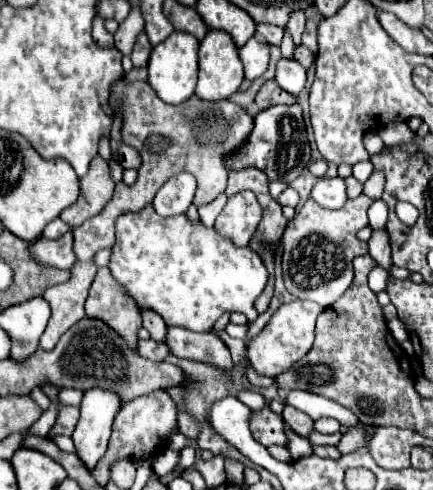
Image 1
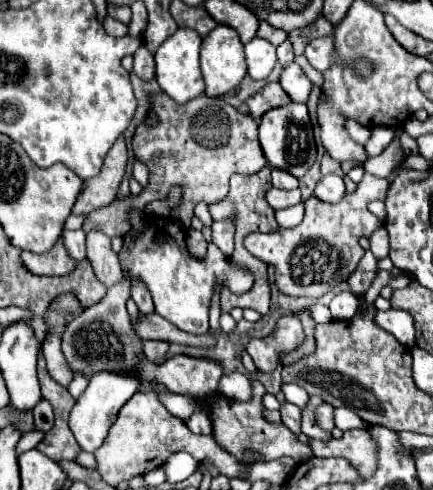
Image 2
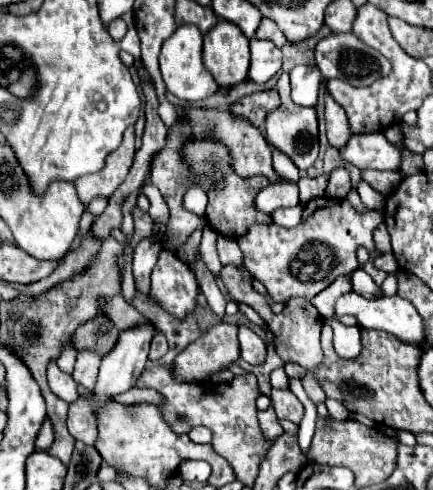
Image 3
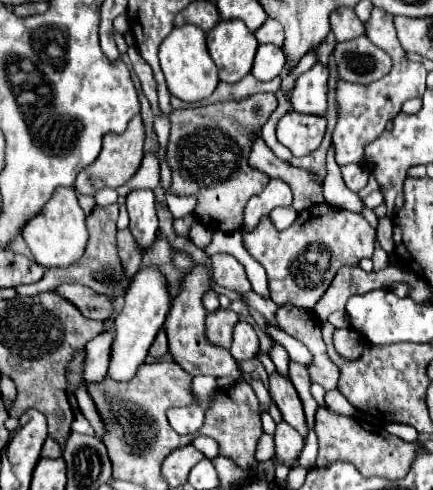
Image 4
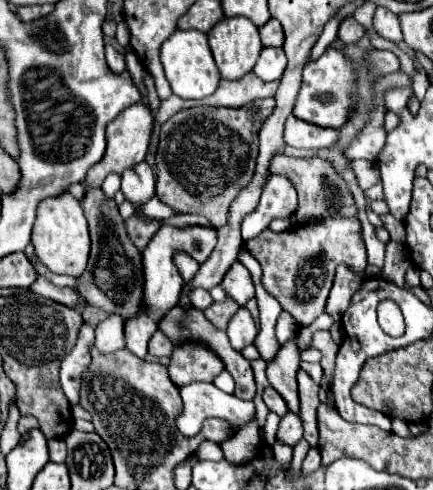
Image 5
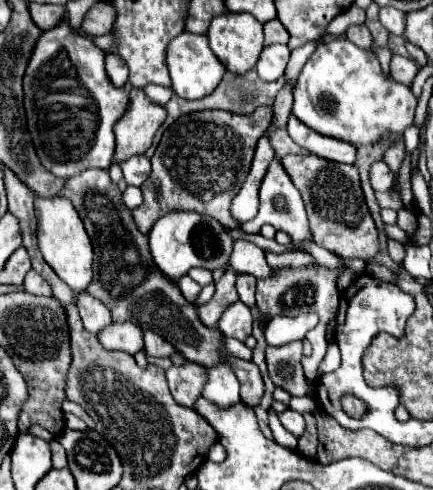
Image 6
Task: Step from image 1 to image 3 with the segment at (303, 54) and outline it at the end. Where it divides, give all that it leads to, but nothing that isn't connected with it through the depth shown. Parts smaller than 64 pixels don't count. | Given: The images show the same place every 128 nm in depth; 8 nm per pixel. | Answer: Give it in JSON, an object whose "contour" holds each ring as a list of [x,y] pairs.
{"contour":[[[330,34],[328,38],[320,40],[316,46],[316,64],[326,80],[340,78],[352,86],[368,86],[378,78],[386,76],[392,68],[390,62],[384,56],[380,56],[380,52],[368,48],[368,44],[364,44],[354,34]]]}

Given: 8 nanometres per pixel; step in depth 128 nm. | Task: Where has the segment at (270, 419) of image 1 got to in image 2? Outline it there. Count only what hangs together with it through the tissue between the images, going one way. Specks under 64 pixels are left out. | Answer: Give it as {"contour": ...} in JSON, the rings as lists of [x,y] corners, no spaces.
{"contour":[[[252,380],[252,398],[248,402],[238,402],[234,398],[228,398],[220,392],[212,392],[206,396],[204,406],[208,410],[208,418],[214,426],[214,440],[216,444],[226,450],[228,454],[232,454],[236,460],[240,460],[242,464],[250,464],[248,458],[244,458],[246,450],[258,452],[260,460],[268,462],[268,460],[276,460],[282,456],[290,456],[292,460],[306,462],[308,458],[312,458],[312,450],[308,448],[308,444],[298,442],[298,438],[284,428],[284,424],[270,424],[262,418],[262,396],[264,396],[264,386],[258,380]]]}

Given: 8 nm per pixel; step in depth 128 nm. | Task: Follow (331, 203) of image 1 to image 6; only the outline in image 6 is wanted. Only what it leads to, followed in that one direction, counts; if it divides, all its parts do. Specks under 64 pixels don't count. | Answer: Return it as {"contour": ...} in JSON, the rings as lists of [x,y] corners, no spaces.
{"contour":[[[376,162],[370,170],[370,182],[376,192],[388,192],[394,184],[394,172],[384,162]]]}

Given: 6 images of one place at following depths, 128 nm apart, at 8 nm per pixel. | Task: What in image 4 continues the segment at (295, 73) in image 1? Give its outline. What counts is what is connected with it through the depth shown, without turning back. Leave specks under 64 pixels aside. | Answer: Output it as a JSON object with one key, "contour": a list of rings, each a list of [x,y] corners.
{"contour":[[[316,62],[308,72],[298,76],[292,90],[292,108],[302,114],[324,116],[328,108],[328,76],[326,64]]]}

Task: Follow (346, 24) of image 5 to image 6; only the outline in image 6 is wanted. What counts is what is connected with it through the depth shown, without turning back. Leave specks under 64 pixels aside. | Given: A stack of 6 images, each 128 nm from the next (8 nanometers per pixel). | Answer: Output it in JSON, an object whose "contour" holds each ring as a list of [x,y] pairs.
{"contour":[[[360,24],[360,26],[350,26],[348,32],[346,32],[346,38],[348,38],[350,42],[354,42],[356,46],[366,48],[366,50],[372,46],[372,34],[370,34],[370,30],[368,30],[364,24]]]}

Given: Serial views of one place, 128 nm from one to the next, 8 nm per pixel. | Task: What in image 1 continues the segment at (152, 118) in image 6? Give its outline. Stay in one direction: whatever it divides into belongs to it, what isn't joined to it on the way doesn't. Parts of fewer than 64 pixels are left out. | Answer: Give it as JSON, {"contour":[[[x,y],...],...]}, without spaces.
{"contour":[[[96,156],[96,160],[92,160],[92,168],[88,172],[88,176],[80,178],[80,196],[78,200],[68,206],[60,218],[76,228],[80,226],[84,220],[100,214],[104,210],[104,206],[110,202],[112,192],[114,192],[114,180],[110,176],[110,168],[108,162],[102,156]]]}

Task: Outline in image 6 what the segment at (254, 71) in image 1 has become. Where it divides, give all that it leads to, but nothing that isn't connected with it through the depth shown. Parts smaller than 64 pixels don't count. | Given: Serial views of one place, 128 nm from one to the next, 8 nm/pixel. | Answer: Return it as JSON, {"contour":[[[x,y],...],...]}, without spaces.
{"contour":[[[284,44],[266,46],[260,60],[258,60],[258,64],[256,64],[258,76],[266,82],[278,80],[284,74],[284,68],[288,64],[288,56],[290,56],[290,50]]]}

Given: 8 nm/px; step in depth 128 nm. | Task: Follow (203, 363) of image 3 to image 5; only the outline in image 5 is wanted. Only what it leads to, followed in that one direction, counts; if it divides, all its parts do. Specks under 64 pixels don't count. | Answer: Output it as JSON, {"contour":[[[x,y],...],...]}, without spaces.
{"contour":[[[226,296],[222,302],[212,302],[206,310],[204,310],[204,316],[220,330],[224,330],[228,326],[228,320],[232,318],[232,314],[238,310],[238,302],[232,300],[230,296]]]}

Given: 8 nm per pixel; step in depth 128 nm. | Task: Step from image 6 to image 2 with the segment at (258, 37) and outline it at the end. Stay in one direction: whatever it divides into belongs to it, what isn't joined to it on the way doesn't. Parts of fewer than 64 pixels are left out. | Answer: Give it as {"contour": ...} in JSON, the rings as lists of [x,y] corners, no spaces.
{"contour":[[[218,24],[200,48],[200,66],[208,96],[222,96],[242,82],[246,76],[244,44],[234,28]]]}

